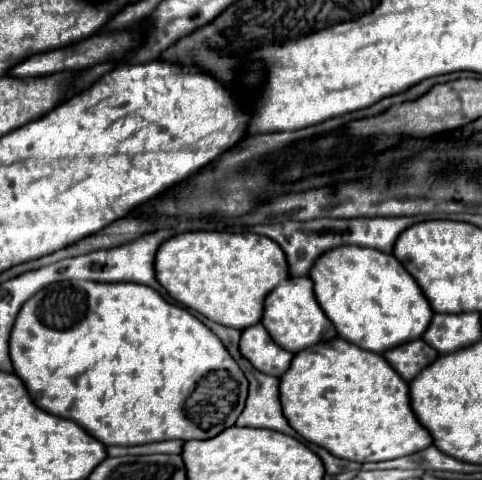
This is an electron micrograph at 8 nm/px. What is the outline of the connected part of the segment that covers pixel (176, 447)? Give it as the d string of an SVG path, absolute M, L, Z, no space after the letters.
M164 441L148 445L150 453L182 453L182 447L184 447L182 441Z

